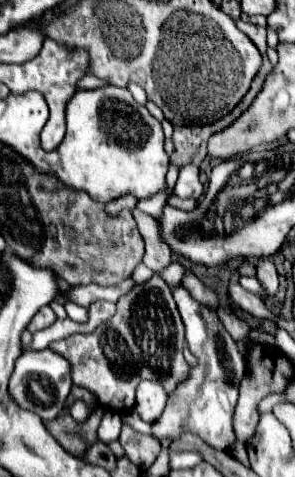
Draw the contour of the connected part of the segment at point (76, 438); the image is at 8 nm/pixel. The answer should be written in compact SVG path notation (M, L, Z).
M97 407L91 417L83 423L77 423L71 415L59 415L51 421L45 421L45 427L49 433L59 441L59 445L69 451L71 455L81 455L91 443L95 443L95 431L99 427L99 421L103 417L105 409Z

